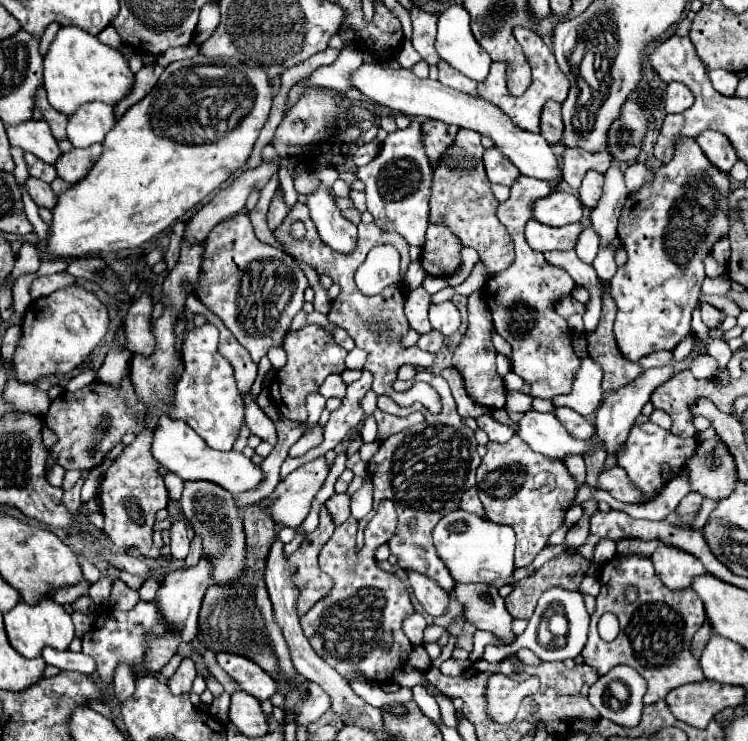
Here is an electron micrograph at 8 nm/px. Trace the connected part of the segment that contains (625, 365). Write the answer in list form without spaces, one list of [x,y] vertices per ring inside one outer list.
[[[605,281],[601,321],[593,333],[585,333],[585,339],[589,345],[589,357],[603,369],[603,389],[615,391],[633,381],[643,369],[637,363],[625,359],[625,355],[617,349],[613,337],[613,321],[616,318],[617,306],[609,297],[609,289],[609,282]]]

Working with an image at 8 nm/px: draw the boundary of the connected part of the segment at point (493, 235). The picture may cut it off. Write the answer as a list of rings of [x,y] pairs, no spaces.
[[[459,129],[457,141],[453,143],[453,153],[449,153],[449,157],[445,157],[445,161],[437,165],[433,173],[429,223],[445,223],[465,247],[473,247],[487,267],[489,277],[507,269],[515,259],[511,237],[495,215],[497,205],[499,201],[489,189],[489,179],[485,177],[483,169],[481,137],[473,129]]]

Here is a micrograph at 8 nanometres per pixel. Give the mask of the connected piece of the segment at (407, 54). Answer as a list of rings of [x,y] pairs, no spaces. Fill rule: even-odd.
[[[403,39],[403,41],[401,41],[401,45],[399,45],[397,53],[395,53],[395,59],[397,59],[397,61],[401,63],[401,67],[405,67],[405,69],[409,69],[409,67],[415,65],[417,61],[421,61],[419,53],[413,49],[413,45],[411,45],[409,39]]]

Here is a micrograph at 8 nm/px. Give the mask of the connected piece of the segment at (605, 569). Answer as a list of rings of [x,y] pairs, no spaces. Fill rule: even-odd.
[[[639,553],[615,555],[613,559],[601,565],[601,573],[597,573],[597,579],[601,583],[601,591],[597,595],[595,613],[591,615],[589,641],[581,653],[587,665],[595,667],[599,675],[607,673],[613,665],[619,663],[637,669],[649,683],[645,703],[657,703],[671,689],[703,679],[699,661],[689,651],[693,633],[705,623],[703,603],[695,597],[693,589],[673,591],[665,587],[657,577],[651,559]],[[627,585],[635,585],[639,589],[639,599],[633,605],[623,603],[623,589]],[[605,611],[615,613],[621,625],[617,639],[611,643],[601,641],[597,633],[597,621]]]

